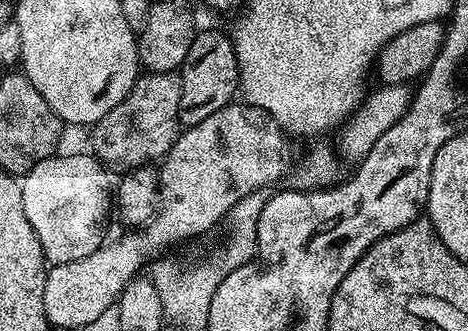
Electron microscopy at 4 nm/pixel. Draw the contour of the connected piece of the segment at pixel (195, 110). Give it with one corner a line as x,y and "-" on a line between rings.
200,30
195,36
193,45
189,45
189,53
183,62
179,80
181,81
179,121
184,128
205,121
205,117
217,113
217,109
230,107
240,90
239,70
232,36
222,35
219,31

